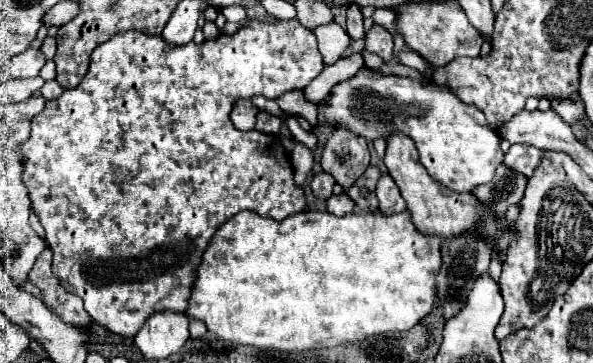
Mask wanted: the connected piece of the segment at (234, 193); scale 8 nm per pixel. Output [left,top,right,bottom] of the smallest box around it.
[18,19,324,337]

